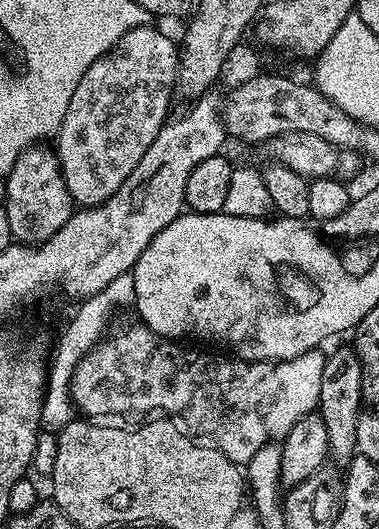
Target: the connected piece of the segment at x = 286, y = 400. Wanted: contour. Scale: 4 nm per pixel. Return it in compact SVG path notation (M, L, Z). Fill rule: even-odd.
M135 325L101 338L78 364L72 377L72 404L79 413L80 410L84 413L81 415L85 419L128 420L124 418L139 419L155 414L175 416L193 435L222 452L230 461L247 464L266 443L283 440L302 416L313 413L320 405L325 355L319 349L302 352L302 356L281 362L241 362L235 356L219 358L216 354L187 350L184 347L187 345L160 338L146 325Z

